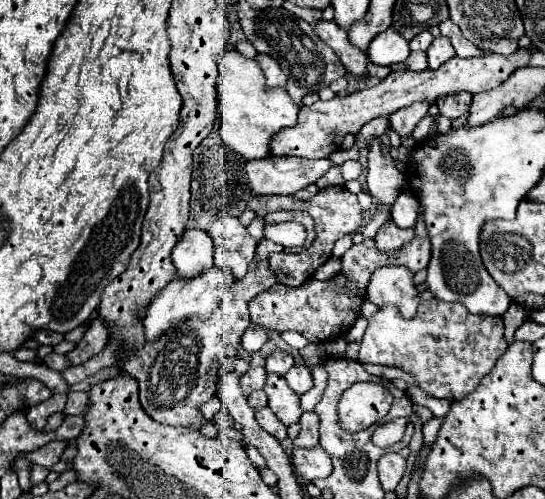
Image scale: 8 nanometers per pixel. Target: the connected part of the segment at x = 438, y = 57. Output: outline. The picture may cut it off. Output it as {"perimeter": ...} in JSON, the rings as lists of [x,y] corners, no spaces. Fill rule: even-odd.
{"perimeter":[[[439,36],[433,40],[433,44],[427,50],[427,58],[429,58],[429,68],[437,70],[441,64],[445,64],[449,58],[455,56],[455,48],[451,46],[449,38]]]}

